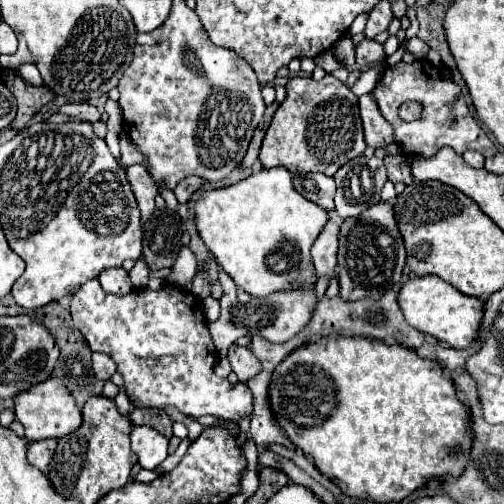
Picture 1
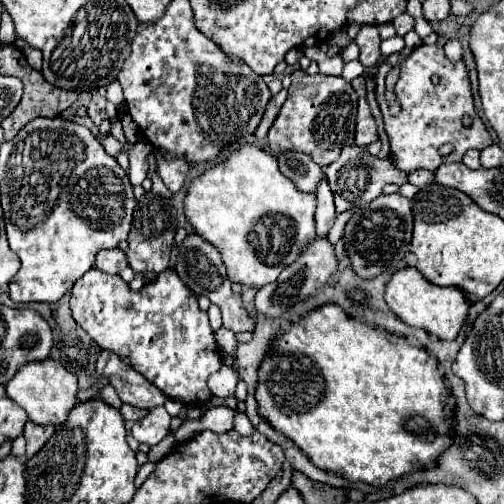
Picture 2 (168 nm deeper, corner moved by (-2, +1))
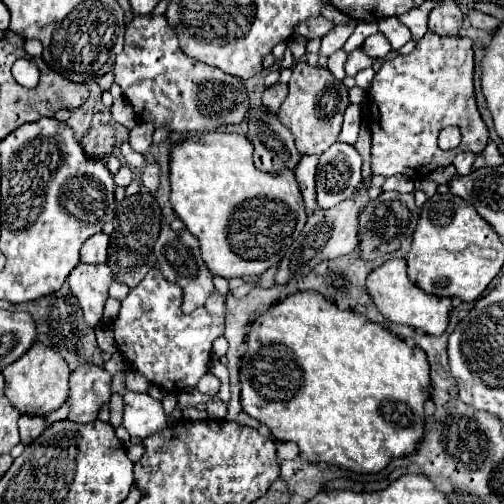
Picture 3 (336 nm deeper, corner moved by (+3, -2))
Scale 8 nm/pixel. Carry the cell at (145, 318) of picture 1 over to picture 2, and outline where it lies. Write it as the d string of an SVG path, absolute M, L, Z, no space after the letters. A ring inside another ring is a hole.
M89 269L71 291L71 313L77 325L81 325L87 335L101 347L117 353L121 359L127 359L129 365L139 371L147 381L151 381L165 397L181 401L183 405L197 407L207 403L213 393L207 385L207 379L217 373L223 365L221 351L215 343L209 317L199 309L197 297L187 289L173 269L165 269L157 275L153 283L147 283L143 289L133 291L121 277L111 277L99 273L99 269Z

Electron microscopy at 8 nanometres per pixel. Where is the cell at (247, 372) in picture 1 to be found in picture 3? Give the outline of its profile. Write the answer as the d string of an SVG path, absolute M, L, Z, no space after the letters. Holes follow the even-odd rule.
M162 222L160 228L160 236L154 244L154 254L158 258L158 266L164 274L166 280L176 282L184 288L184 312L190 312L198 306L204 306L208 292L212 292L214 284L212 284L212 274L206 268L202 256L200 256L200 248L198 248L198 238L192 236L188 230L172 230L166 222Z

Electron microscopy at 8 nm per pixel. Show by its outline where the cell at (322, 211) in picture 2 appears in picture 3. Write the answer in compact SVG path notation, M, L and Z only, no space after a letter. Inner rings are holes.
M302 154L300 160L298 160L298 164L296 164L296 170L294 170L308 212L314 212L318 208L318 204L314 200L314 174L316 174L316 164L318 164L318 158L316 156Z

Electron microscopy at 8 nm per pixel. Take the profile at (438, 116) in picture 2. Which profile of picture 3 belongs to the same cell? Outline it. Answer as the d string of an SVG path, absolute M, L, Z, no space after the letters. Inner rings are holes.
M428 32L416 48L406 56L396 56L386 60L376 72L368 88L368 112L370 112L370 132L372 132L372 174L394 176L402 174L410 180L426 178L432 170L452 162L456 152L466 150L480 154L488 144L488 128L478 112L474 94L474 50L472 40L462 36L438 36ZM446 126L458 126L462 132L462 142L456 150L440 150L438 134Z

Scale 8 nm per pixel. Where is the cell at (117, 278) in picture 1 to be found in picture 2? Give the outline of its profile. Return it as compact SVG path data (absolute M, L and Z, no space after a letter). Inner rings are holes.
M109 249L109 251L99 253L99 257L95 261L95 267L103 273L119 275L127 267L127 257L121 249Z

